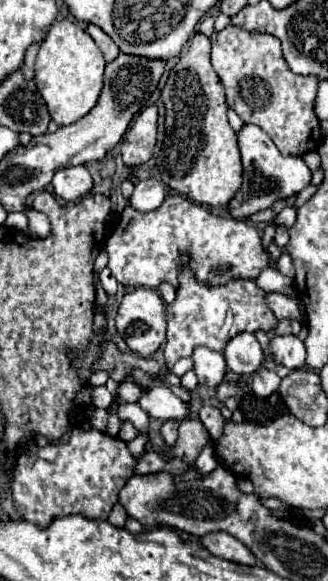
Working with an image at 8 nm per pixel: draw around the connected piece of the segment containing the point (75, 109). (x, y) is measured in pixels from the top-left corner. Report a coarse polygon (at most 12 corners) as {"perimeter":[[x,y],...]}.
{"perimeter":[[84,27],[48,29],[34,81],[58,127],[94,109],[106,61]]}

